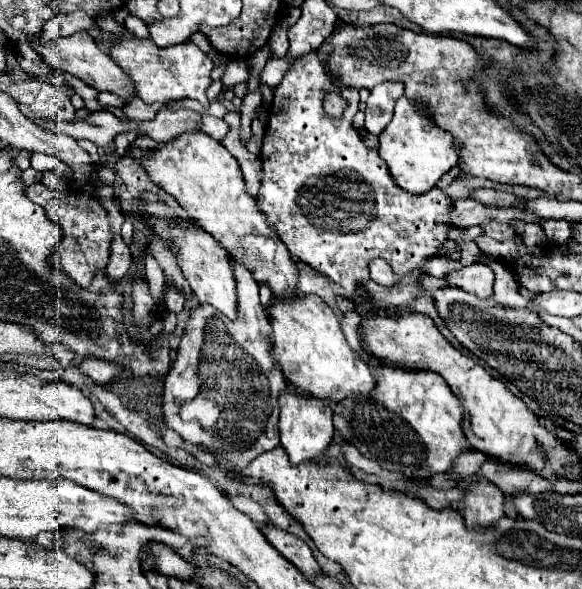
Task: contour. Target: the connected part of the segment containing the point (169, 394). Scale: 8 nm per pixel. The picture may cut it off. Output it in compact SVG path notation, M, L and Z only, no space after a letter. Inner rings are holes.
M232 256L228 260L234 264L236 272L236 320L226 318L212 306L196 306L192 310L178 346L176 362L164 378L164 424L176 430L186 442L194 446L208 444L222 454L234 454L238 448L266 452L280 444L278 394L284 390L286 380L270 354L266 336L272 328L258 298L258 282L246 266L240 266ZM198 398L214 404L212 412L216 412L216 422L210 428L202 428L196 420L184 422L180 418L182 406Z

